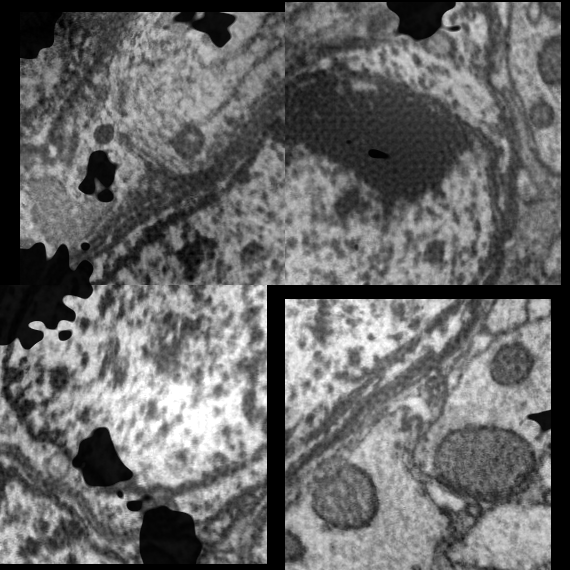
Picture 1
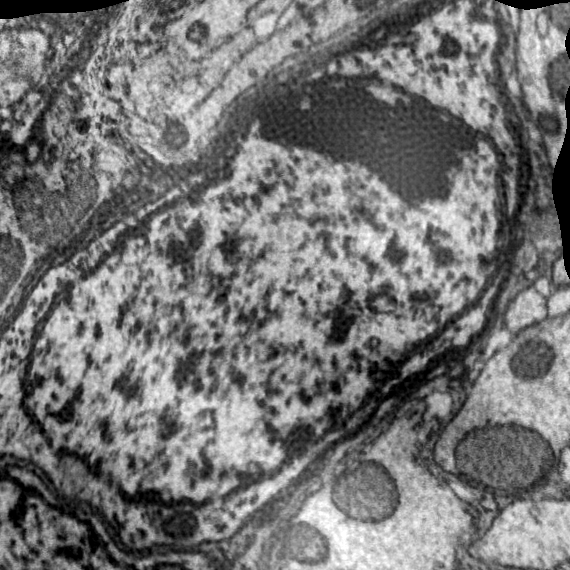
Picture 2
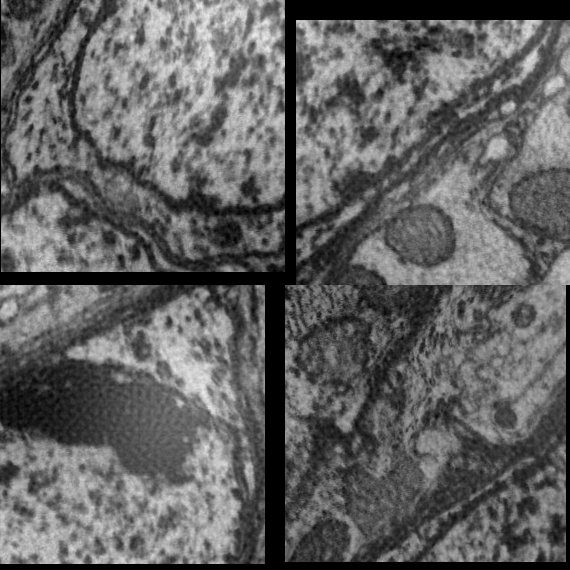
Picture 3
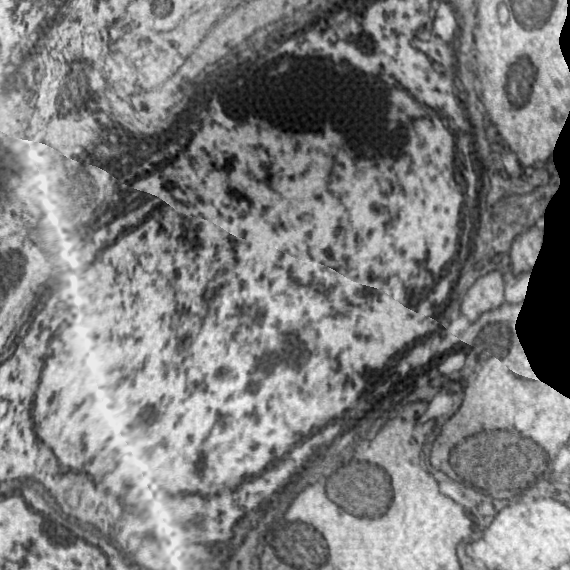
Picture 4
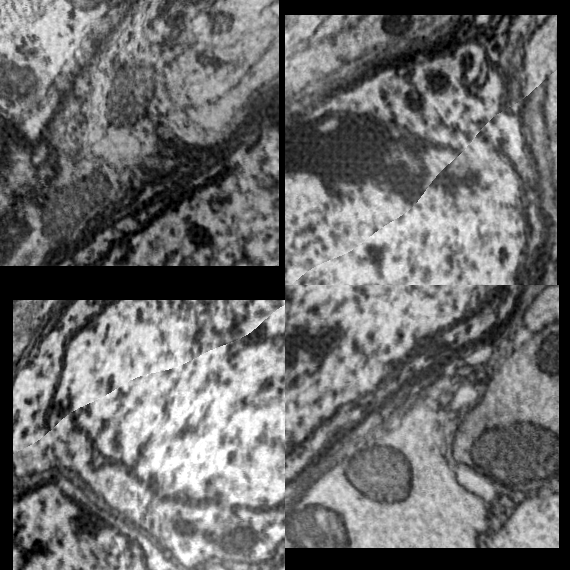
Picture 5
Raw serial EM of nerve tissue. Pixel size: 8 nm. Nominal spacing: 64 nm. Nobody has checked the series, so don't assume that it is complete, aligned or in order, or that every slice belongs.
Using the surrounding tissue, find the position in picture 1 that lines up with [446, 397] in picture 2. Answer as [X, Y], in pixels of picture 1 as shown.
[424, 404]

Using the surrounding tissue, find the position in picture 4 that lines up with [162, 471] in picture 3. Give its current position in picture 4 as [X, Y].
[385, 164]

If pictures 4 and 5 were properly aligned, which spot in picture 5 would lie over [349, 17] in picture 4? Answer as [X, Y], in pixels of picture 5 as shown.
[400, 75]

